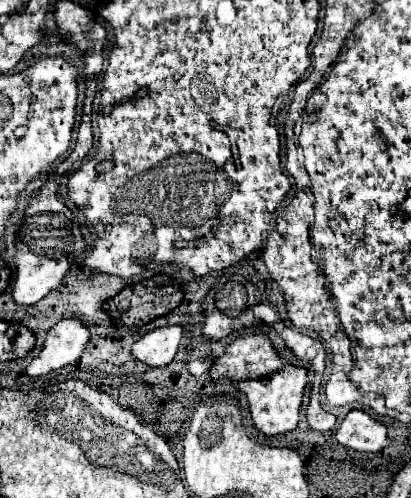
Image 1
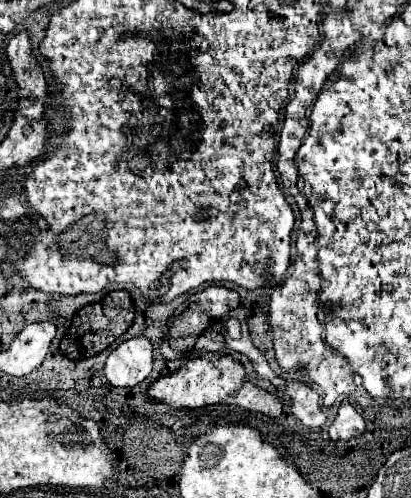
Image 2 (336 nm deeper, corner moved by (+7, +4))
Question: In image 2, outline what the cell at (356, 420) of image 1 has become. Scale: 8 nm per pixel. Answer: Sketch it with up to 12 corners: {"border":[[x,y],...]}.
{"border":[[343,401],[329,427],[333,441],[359,437],[363,417]]}

